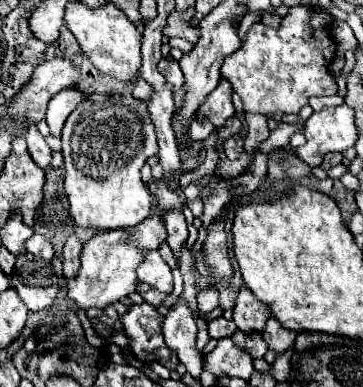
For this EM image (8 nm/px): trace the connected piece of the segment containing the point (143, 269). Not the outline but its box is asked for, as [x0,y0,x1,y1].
[136,251,172,293]

